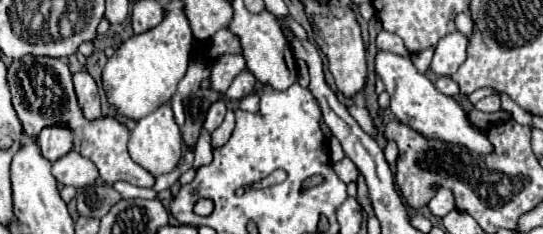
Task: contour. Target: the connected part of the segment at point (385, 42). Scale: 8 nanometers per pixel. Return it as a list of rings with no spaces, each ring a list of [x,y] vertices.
[[[385,29],[377,35],[377,47],[383,49],[383,51],[391,51],[391,53],[397,53],[401,57],[409,57],[407,51],[405,51],[405,45],[403,45],[403,39],[395,33],[387,33]]]

